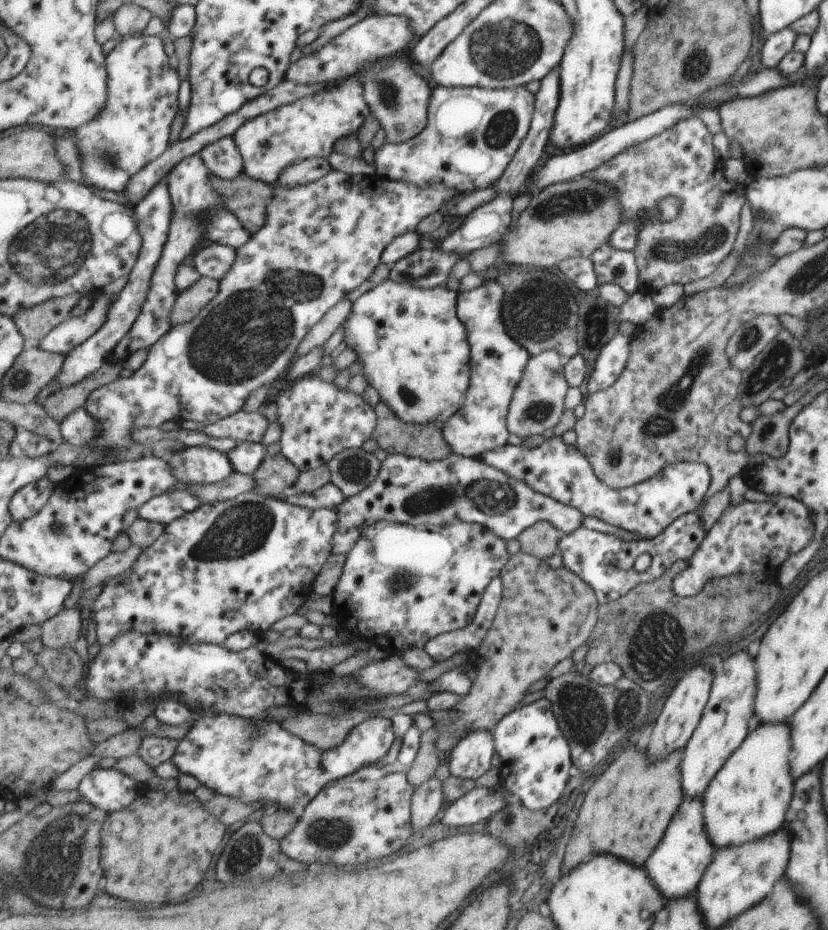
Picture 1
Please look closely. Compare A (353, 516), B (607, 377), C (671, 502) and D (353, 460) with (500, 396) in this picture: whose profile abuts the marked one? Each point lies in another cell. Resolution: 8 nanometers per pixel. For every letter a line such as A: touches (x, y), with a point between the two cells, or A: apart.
A: touches (463, 455)
B: apart
C: touches (493, 450)
D: apart

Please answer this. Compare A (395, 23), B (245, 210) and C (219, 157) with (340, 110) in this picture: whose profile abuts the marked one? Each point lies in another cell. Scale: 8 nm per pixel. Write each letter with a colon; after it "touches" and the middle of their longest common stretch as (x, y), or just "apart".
A: touches (342, 78)
B: touches (259, 180)
C: touches (240, 153)

